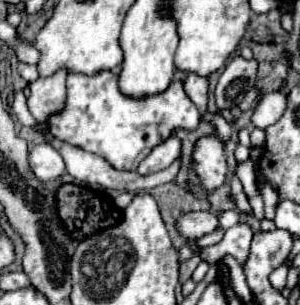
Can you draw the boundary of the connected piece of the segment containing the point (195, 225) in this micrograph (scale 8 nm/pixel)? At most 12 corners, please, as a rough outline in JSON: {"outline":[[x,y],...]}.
{"outline":[[211,211],[183,213],[175,229],[183,239],[199,239],[217,229]]}

